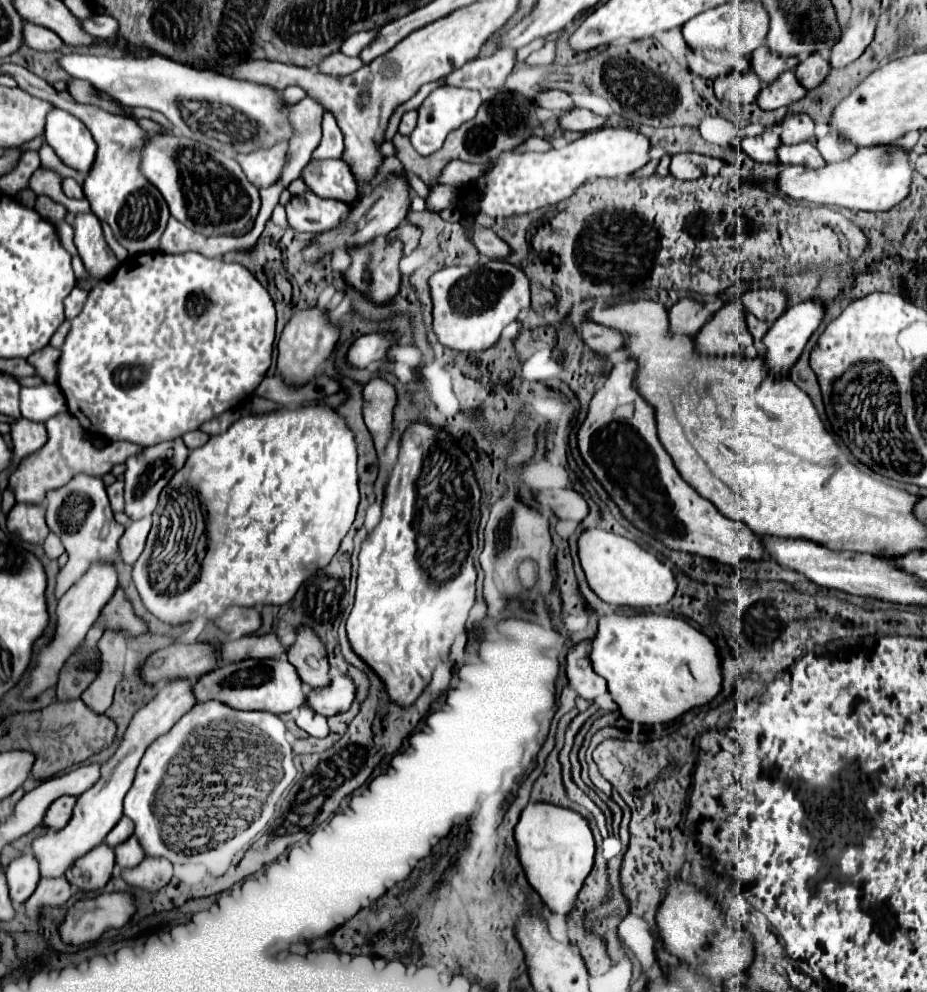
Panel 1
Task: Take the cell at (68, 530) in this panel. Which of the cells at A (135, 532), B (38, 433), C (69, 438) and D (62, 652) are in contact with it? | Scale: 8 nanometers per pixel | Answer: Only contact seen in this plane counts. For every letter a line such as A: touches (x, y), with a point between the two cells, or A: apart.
A: touches (118, 544)
B: apart
C: touches (69, 480)
D: touches (86, 572)

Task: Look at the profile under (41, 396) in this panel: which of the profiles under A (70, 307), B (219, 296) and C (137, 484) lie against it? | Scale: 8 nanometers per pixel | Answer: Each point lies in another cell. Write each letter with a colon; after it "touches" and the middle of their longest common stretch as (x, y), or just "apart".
A: apart
B: touches (63, 395)
C: apart

